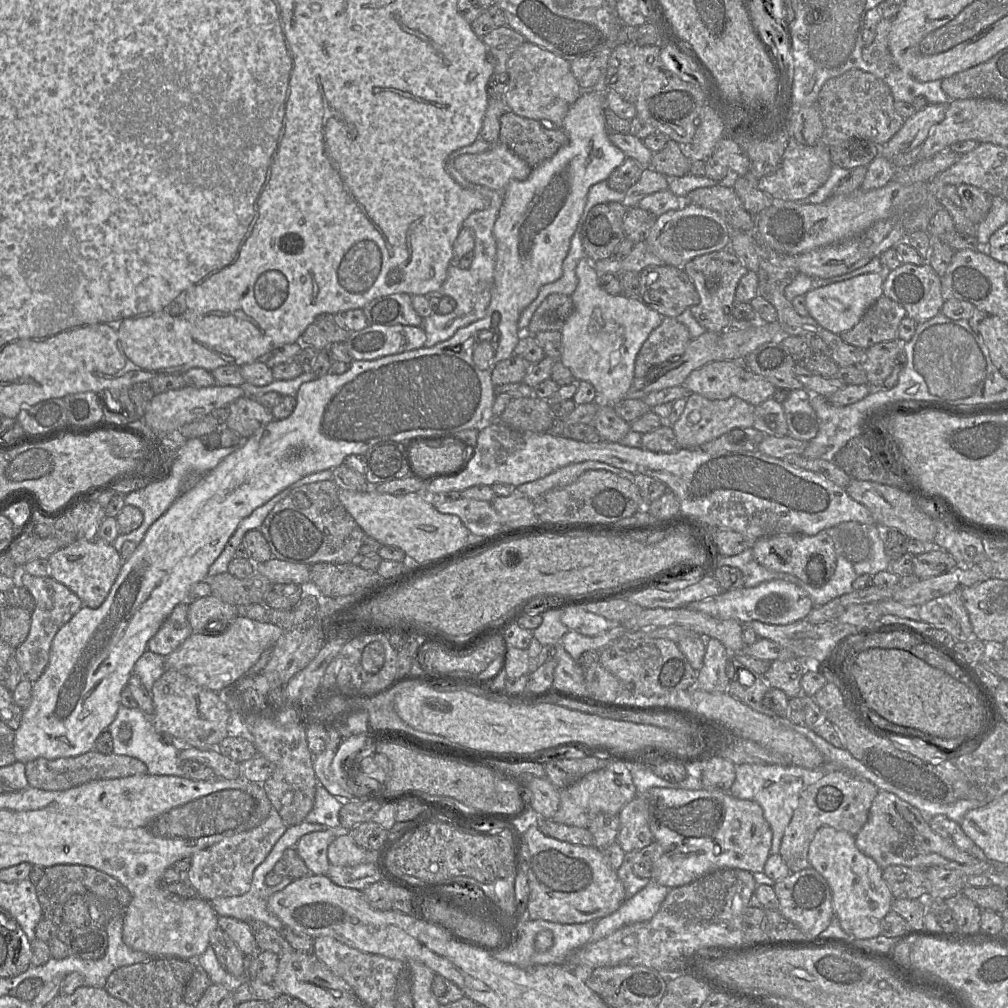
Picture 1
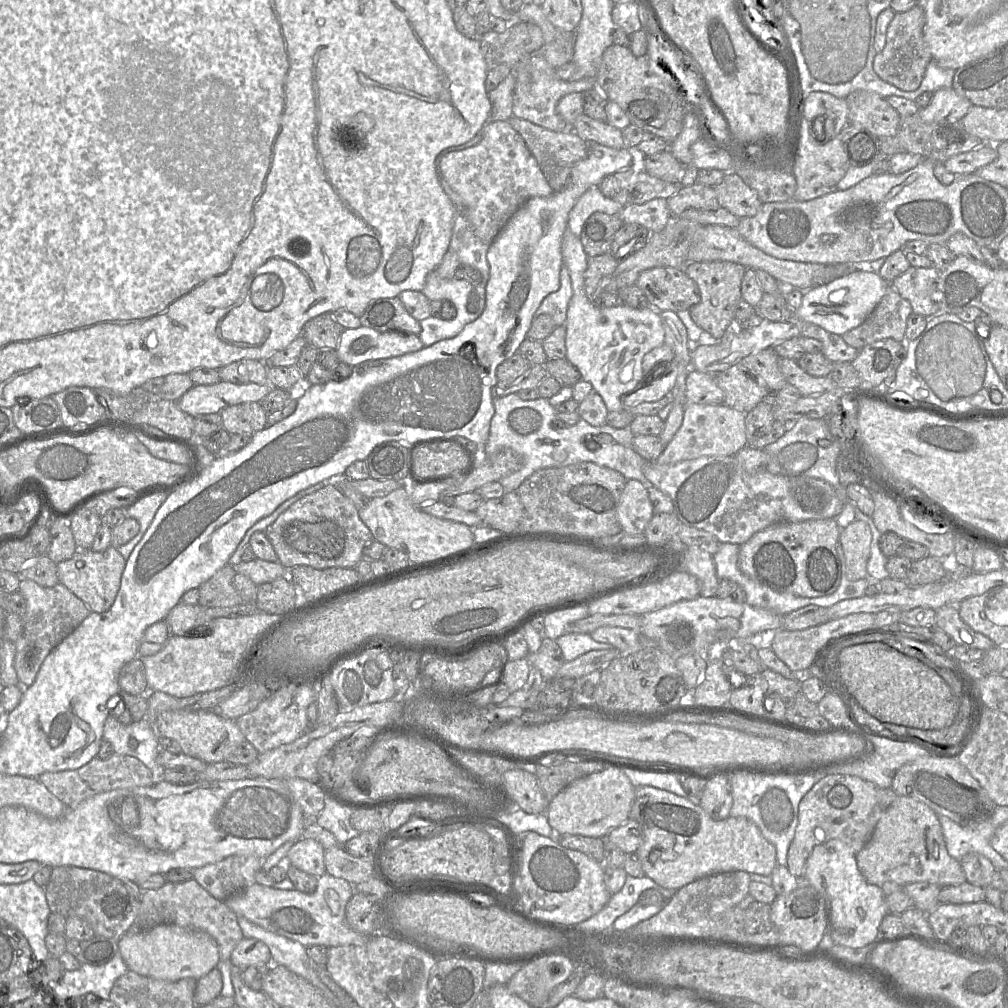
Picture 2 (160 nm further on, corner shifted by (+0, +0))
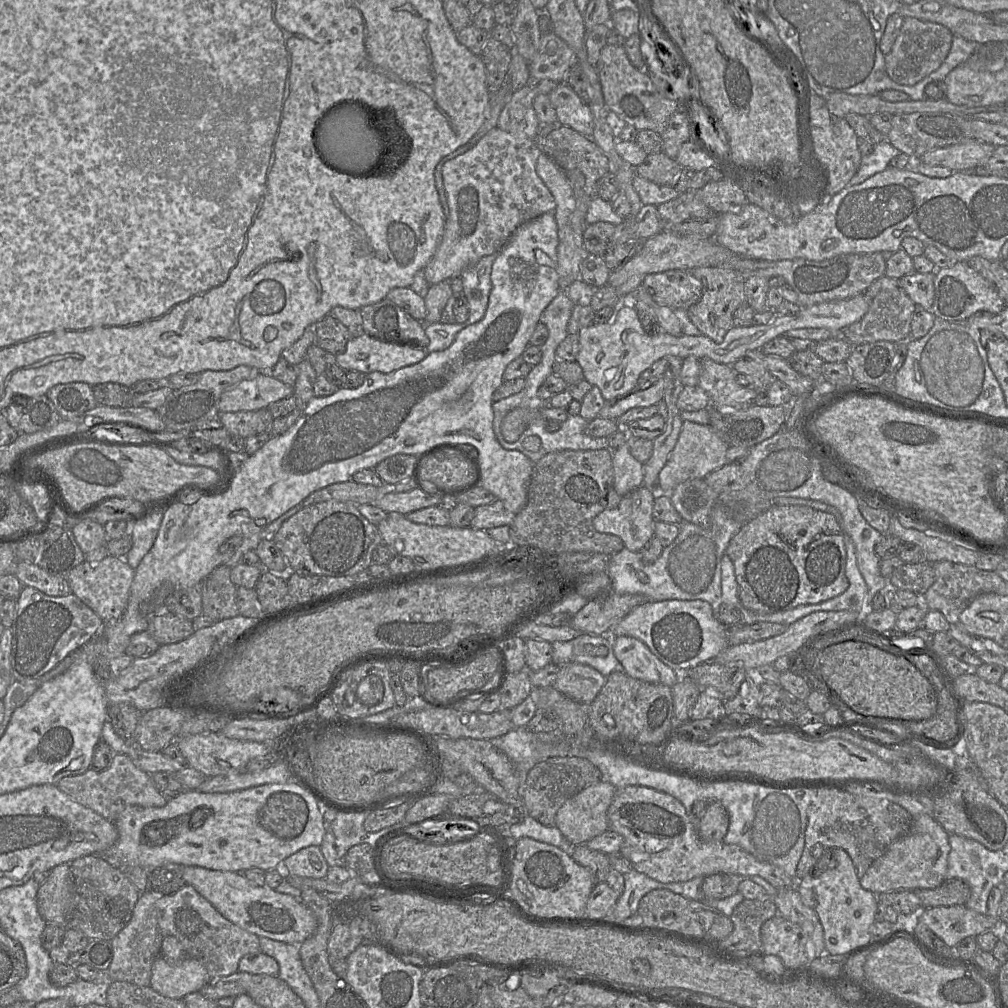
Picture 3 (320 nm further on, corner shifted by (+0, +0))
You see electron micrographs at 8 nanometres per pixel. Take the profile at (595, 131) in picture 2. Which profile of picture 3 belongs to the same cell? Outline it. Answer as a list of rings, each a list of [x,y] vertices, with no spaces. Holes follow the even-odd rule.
[[[559,83],[548,96],[562,126],[570,127],[592,138],[594,130],[592,112],[588,104],[569,85]]]

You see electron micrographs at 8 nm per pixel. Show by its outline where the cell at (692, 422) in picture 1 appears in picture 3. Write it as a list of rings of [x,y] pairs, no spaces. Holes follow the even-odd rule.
[[[684,421],[678,441],[659,473],[656,487],[658,492],[669,495],[679,484],[687,480],[704,479],[726,464],[728,447],[710,425]]]

